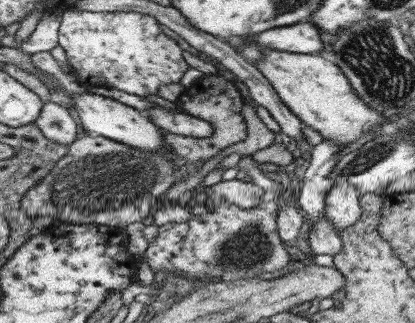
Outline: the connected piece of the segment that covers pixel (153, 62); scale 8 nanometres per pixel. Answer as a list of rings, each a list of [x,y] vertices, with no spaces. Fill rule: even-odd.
[[[65,10],[60,16],[57,36],[70,66],[70,74],[80,83],[91,86],[114,88],[138,97],[154,96],[161,86],[177,84],[189,65],[181,57],[182,50],[160,29],[159,23],[149,14],[139,12],[71,12]]]

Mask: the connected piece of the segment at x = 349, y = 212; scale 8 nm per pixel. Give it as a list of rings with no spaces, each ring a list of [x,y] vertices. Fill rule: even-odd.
[[[347,182],[331,184],[323,201],[325,201],[324,216],[327,216],[329,224],[337,233],[357,222],[357,218],[361,216],[358,193]]]

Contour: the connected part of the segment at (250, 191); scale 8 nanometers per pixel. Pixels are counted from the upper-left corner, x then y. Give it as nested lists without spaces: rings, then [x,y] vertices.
[[[237,179],[219,181],[210,185],[209,190],[215,192],[214,199],[218,197],[244,209],[255,207],[263,193],[262,189],[255,186],[250,180]]]

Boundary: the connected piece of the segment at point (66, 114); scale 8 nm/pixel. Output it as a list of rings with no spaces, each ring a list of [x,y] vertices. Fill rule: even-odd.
[[[50,101],[43,104],[33,122],[41,134],[51,142],[69,145],[75,140],[77,124],[73,120],[70,109],[59,104]]]

